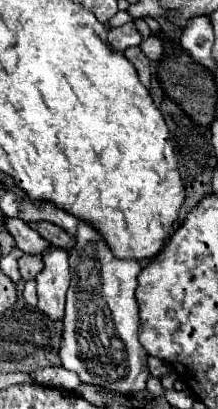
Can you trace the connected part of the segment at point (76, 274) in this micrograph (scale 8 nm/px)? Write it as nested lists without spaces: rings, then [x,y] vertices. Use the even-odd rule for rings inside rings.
[[[79,221],[77,247],[69,253],[71,285],[67,291],[65,331],[61,363],[75,371],[83,383],[107,387],[117,393],[137,393],[145,389],[149,375],[147,351],[137,341],[139,311],[135,287],[141,265],[137,259],[119,259],[111,253],[103,235],[87,221]]]

